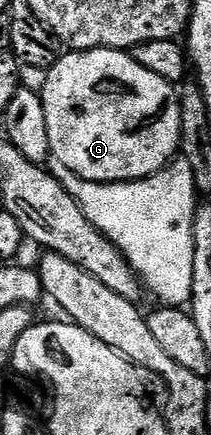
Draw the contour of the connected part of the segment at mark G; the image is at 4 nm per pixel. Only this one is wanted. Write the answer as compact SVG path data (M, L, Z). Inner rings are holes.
M76 50L67 52L59 59L59 63L46 71L47 78L41 85L43 103L45 104L45 124L49 124L49 144L51 145L51 158L56 162L65 164L69 172L77 172L87 182L135 182L139 178L147 178L162 170L180 153L179 137L181 136L181 108L176 87L170 82L161 80L149 68L141 68L137 60L125 50Z

